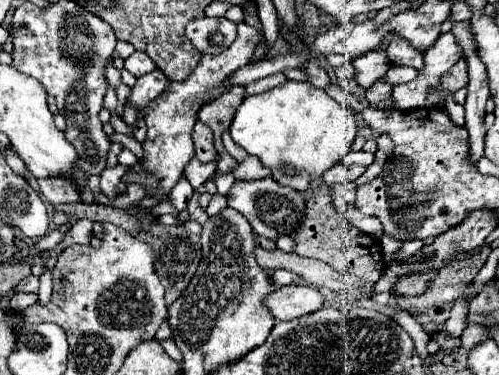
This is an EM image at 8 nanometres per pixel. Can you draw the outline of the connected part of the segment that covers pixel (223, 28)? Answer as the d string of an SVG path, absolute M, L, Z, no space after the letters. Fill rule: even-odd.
M202 17L186 25L186 37L196 51L204 53L222 53L236 41L236 23L226 17Z

